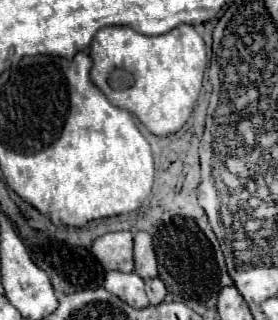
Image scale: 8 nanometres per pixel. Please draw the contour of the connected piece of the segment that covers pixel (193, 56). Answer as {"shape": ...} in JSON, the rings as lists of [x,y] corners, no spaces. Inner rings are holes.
{"shape":[[[181,24],[181,26],[173,28],[167,36],[143,36],[143,34],[137,34],[129,26],[107,26],[95,34],[95,38],[89,46],[89,56],[93,60],[93,68],[91,68],[93,84],[107,96],[107,100],[113,106],[125,108],[131,114],[135,114],[139,118],[139,122],[151,134],[155,134],[155,136],[175,134],[189,120],[191,110],[193,110],[195,100],[201,90],[203,72],[207,66],[205,42],[193,30],[193,26]]]}

